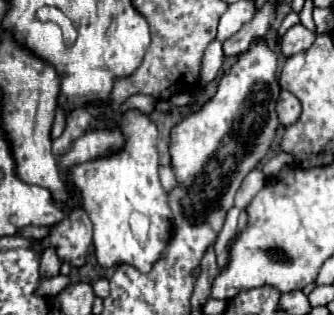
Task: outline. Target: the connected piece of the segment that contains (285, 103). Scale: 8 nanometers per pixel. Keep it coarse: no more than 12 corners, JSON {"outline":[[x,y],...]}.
{"outline":[[281,90],[275,112],[283,126],[299,118],[301,104]]}

